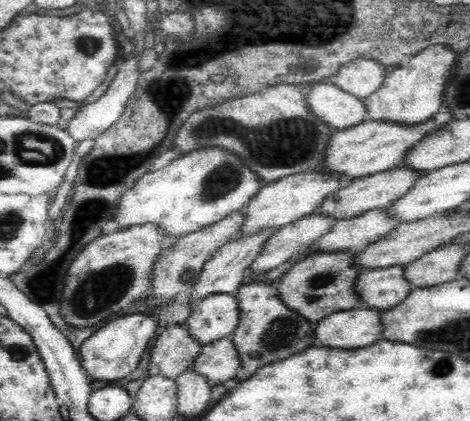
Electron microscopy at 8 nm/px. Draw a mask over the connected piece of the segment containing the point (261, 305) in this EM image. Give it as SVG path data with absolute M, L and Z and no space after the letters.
M276 282L244 284L234 295L238 297L239 321L231 335L231 340L239 356L241 368L230 386L234 386L236 380L246 380L266 364L300 354L310 345L313 346L314 324L299 316L297 312L290 311L290 308L281 302L277 294Z

